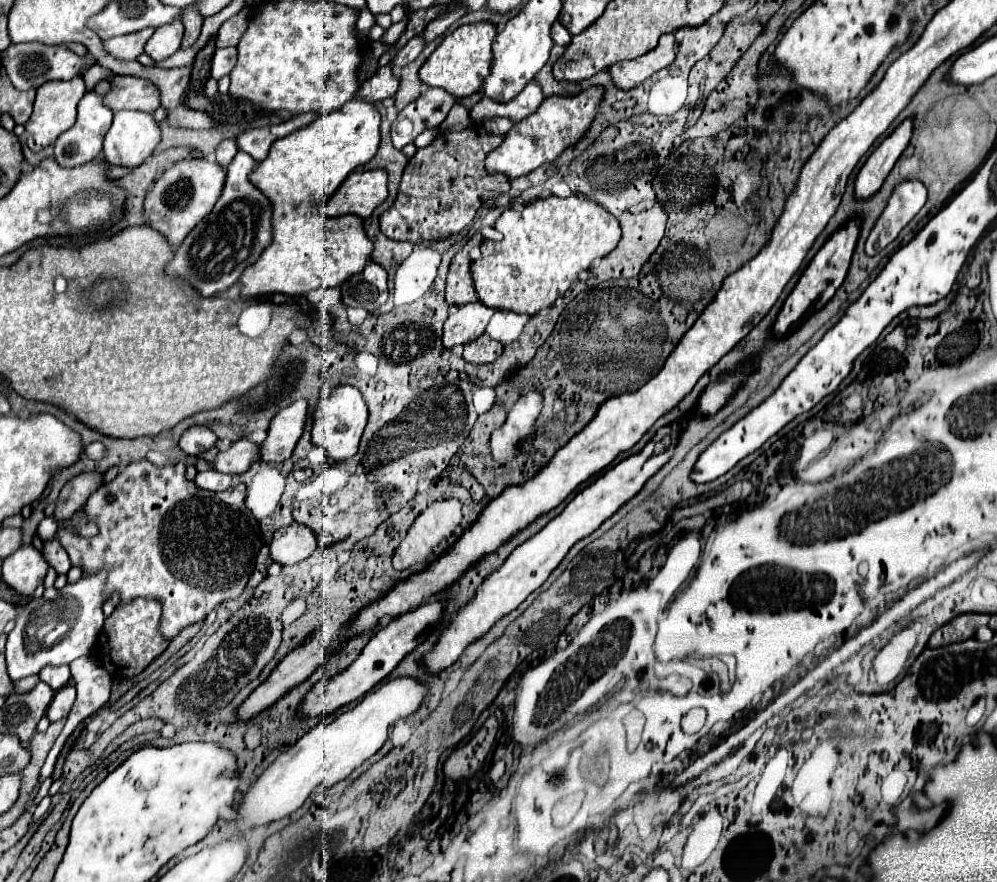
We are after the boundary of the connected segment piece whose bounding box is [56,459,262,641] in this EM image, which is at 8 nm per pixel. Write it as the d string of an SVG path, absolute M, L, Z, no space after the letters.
M148 459L130 463L116 479L94 491L86 505L86 521L98 525L98 535L82 537L74 527L60 525L56 539L66 549L70 563L78 565L84 575L106 571L104 599L118 595L118 605L126 605L132 599L146 597L162 603L160 633L172 641L184 627L202 621L214 607L224 601L236 599L244 589L254 571L256 555L262 547L262 533L256 517L244 505L244 483L234 483L228 491L212 493L196 487L194 481L186 479L186 465L182 461L156 467Z

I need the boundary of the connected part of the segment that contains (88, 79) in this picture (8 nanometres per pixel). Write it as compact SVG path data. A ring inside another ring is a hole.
M92 65L92 67L88 67L88 69L82 73L82 79L84 79L88 91L94 91L94 87L96 87L98 81L102 81L102 79L110 81L110 79L114 79L114 77L118 77L118 75L116 75L114 71L110 71L110 69L102 67L102 65Z

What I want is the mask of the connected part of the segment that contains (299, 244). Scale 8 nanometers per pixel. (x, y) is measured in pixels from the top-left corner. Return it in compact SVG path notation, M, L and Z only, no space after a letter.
M354 99L348 101L342 109L332 111L332 115L320 117L312 121L308 127L302 127L290 133L288 137L272 143L268 157L256 165L256 169L250 175L250 181L258 189L262 189L264 195L270 195L270 201L274 205L274 239L268 251L260 255L260 261L248 267L248 271L244 271L244 275L240 277L240 283L244 285L244 297L274 293L302 295L320 287L338 287L372 261L374 245L364 231L364 219L356 219L356 215L326 217L320 215L319 206L335 193L356 167L366 165L376 155L380 145L380 121L382 117L374 103L370 103L368 99Z

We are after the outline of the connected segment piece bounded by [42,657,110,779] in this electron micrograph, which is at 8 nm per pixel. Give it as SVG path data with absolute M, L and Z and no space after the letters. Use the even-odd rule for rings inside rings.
M80 657L80 659L72 661L70 671L72 671L72 679L76 683L78 697L76 697L76 703L68 715L68 721L66 721L62 733L58 735L58 739L54 741L54 745L46 757L46 763L42 767L42 779L52 775L54 763L56 763L64 743L68 741L68 737L74 733L74 729L84 719L88 719L98 709L102 709L110 697L110 675L92 657Z

